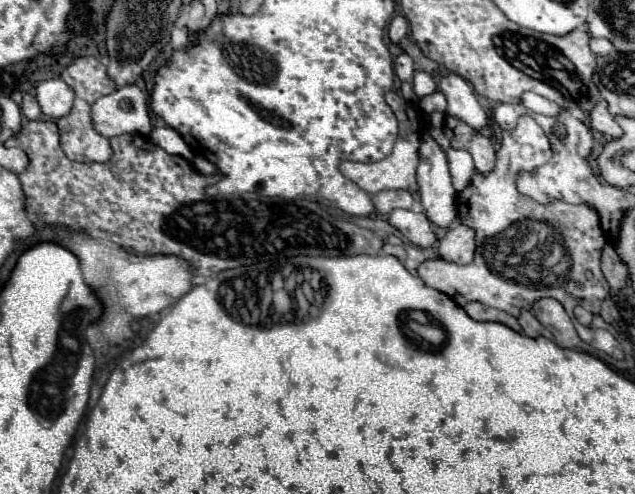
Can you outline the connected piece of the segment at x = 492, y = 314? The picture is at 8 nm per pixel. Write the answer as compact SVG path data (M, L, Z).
M471 301L465 305L465 313L475 319L475 321L495 321L495 323L503 323L507 327L511 327L513 331L521 333L521 325L517 323L515 317L511 317L509 313L503 313L499 309L491 309L491 307L485 307L485 305L479 305L477 301Z

